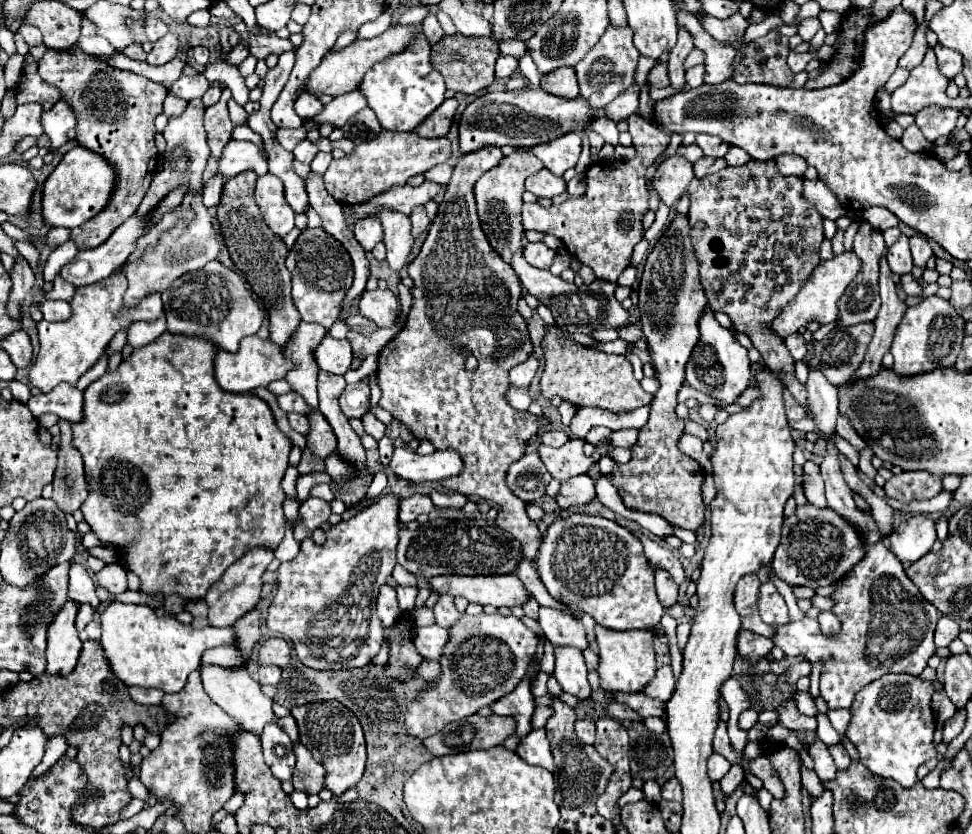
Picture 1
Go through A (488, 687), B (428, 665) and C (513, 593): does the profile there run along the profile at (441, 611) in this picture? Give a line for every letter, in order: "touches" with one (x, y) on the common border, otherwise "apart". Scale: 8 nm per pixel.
A: touches (456, 622)
B: apart
C: touches (447, 593)

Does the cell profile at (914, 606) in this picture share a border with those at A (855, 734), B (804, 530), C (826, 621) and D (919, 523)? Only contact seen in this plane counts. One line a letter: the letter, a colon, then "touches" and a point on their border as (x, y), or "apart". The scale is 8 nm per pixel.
A: touches (881, 677)
B: touches (853, 565)
C: touches (839, 622)
D: touches (894, 554)

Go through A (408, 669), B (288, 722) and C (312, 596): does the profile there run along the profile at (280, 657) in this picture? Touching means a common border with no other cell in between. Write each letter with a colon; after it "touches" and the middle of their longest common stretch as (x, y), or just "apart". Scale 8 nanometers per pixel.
A: apart
B: apart
C: touches (287, 640)

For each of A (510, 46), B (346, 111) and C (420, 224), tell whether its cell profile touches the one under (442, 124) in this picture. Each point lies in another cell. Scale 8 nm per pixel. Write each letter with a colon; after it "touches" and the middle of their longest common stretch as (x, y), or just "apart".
A: apart
B: apart
C: apart

